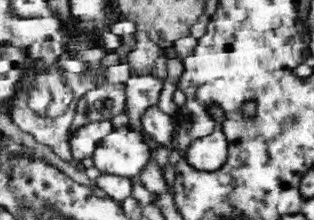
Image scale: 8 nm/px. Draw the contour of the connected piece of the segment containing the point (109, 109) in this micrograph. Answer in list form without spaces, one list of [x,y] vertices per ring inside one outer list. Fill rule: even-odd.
[[[126,82],[104,84],[94,90],[88,90],[77,102],[72,124],[68,128],[67,143],[72,149],[72,140],[78,137],[78,132],[102,120],[110,120],[117,114],[127,110]]]

